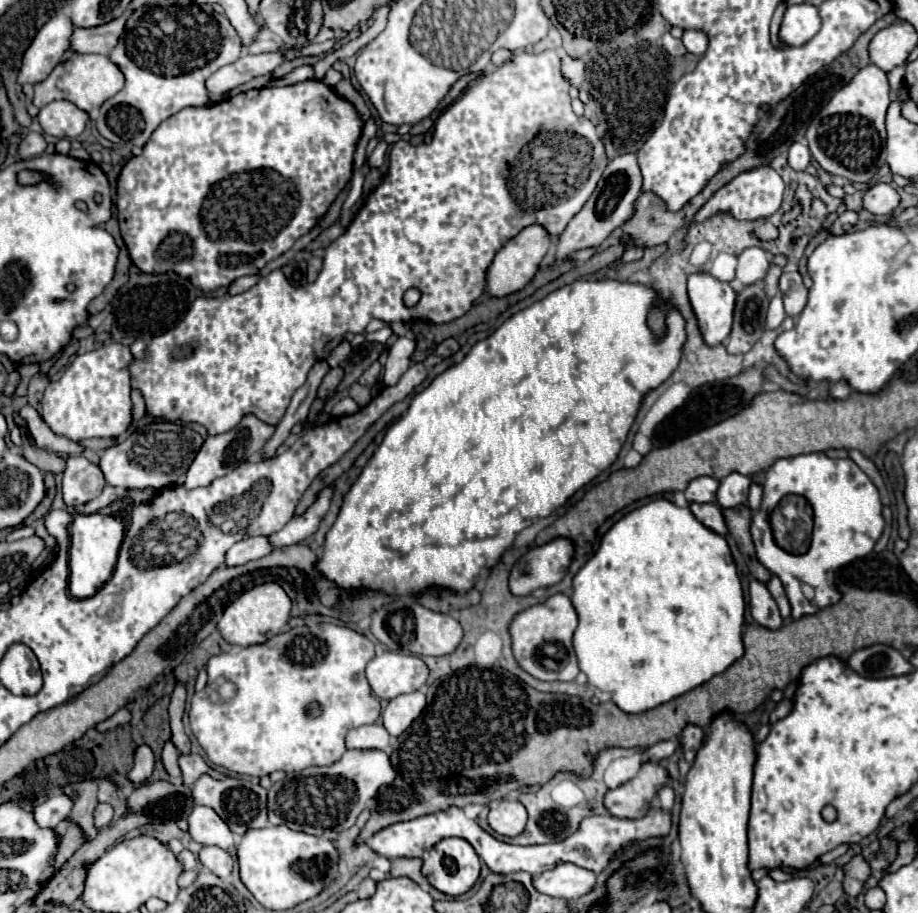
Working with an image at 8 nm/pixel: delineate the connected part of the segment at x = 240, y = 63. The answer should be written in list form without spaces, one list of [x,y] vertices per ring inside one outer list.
[[[279,52],[263,53],[263,55],[245,55],[237,59],[231,65],[221,67],[207,79],[207,89],[211,95],[221,95],[227,91],[233,91],[235,87],[251,81],[253,77],[267,75],[273,69],[283,63]]]

